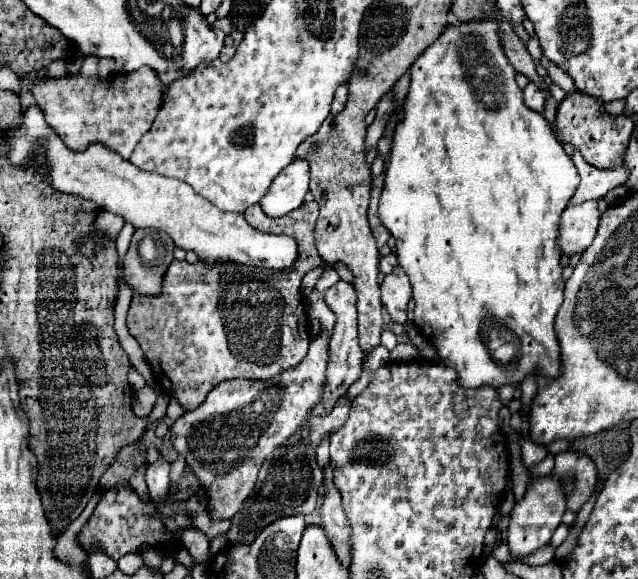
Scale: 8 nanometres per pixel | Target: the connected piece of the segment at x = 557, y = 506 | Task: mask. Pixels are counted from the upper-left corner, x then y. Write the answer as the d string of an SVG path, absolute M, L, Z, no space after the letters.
M551 477L537 479L525 491L525 497L513 507L513 513L511 513L511 521L509 521L509 529L507 529L507 547L509 547L511 557L515 561L521 561L523 557L527 557L527 555L535 553L537 549L541 549L543 545L547 545L549 539L553 537L553 531L561 523L563 513L565 513L565 495L559 489L559 481L555 481Z

